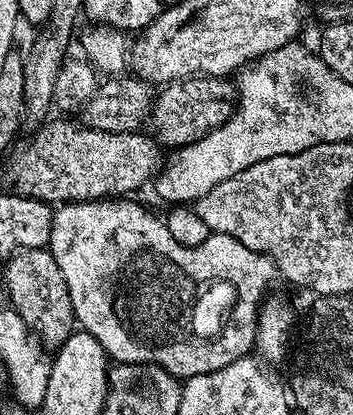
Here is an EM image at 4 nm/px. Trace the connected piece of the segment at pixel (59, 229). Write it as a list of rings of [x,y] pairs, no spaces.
[[[134,199],[68,201],[65,204],[59,204],[53,210],[55,211],[54,217],[49,218],[50,243],[48,248],[56,259],[56,267],[60,267],[60,275],[64,275],[64,283],[68,287],[68,295],[72,299],[75,322],[98,340],[107,358],[127,365],[158,365],[179,379],[220,371],[220,367],[228,367],[228,363],[247,356],[255,348],[258,340],[258,310],[262,308],[264,298],[271,292],[271,290],[269,291],[270,284],[276,281],[273,259],[244,247],[244,243],[232,239],[232,235],[223,233],[211,233],[210,237],[204,239],[198,246],[182,246],[172,237],[161,216],[156,217],[144,206],[137,205],[136,202],[130,200]]]

